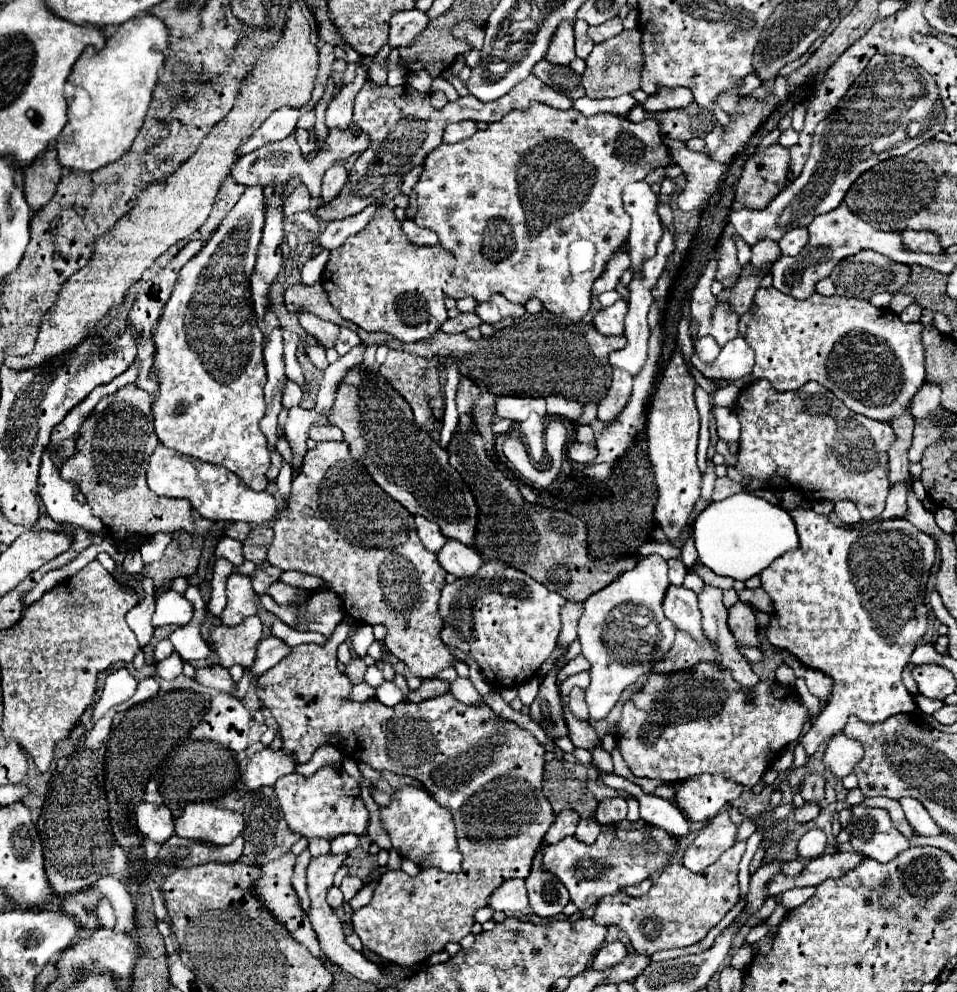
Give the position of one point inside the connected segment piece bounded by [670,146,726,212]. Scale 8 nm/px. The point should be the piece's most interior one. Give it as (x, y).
(703, 175)

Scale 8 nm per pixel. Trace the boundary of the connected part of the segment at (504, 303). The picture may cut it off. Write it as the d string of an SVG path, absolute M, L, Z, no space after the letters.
M492 296L490 302L482 302L476 308L476 314L488 322L488 324L496 324L498 320L510 316L510 318L520 318L526 314L526 308L520 304L512 304L508 302L504 296Z

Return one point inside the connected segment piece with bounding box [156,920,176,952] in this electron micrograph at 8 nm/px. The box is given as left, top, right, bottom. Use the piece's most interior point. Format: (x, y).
(163, 927)

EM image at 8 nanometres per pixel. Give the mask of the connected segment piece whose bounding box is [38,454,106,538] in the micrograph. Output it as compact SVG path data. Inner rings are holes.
M42 456L42 468L38 476L38 494L46 506L48 516L60 524L60 526L72 526L82 528L88 534L94 536L106 536L106 528L102 520L98 520L90 506L86 504L86 498L78 490L78 486L64 482L60 478L58 468L52 464L50 456Z

